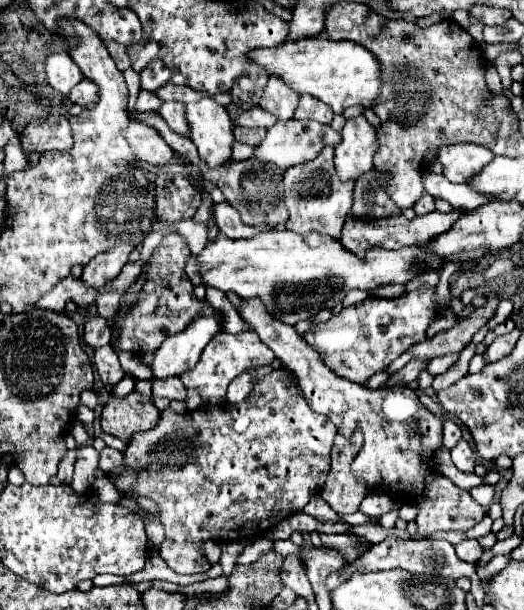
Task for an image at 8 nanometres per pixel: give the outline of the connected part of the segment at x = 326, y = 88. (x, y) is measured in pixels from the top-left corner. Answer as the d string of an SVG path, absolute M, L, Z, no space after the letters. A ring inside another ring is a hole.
M323 37L299 39L293 43L283 43L275 49L255 49L251 59L265 65L269 73L285 79L289 87L297 93L309 93L323 103L327 103L335 113L343 113L351 105L373 107L383 85L379 59L355 41L331 41Z

